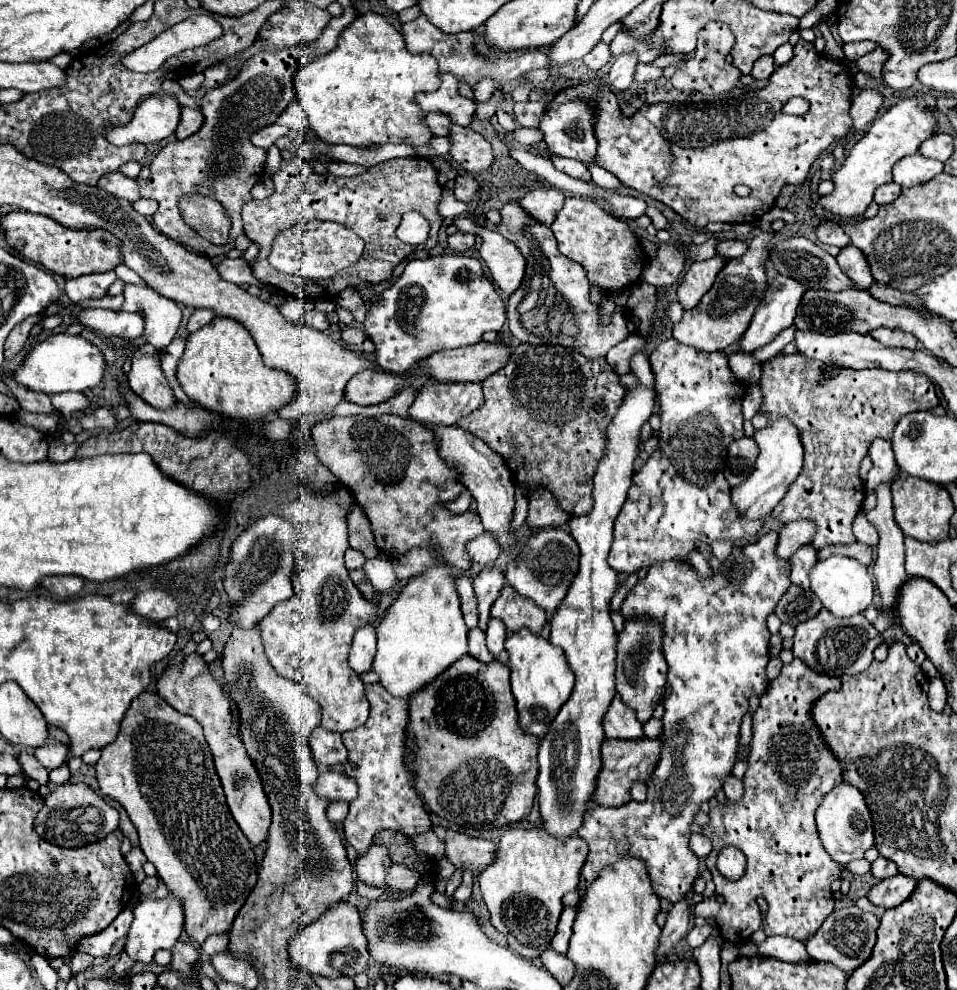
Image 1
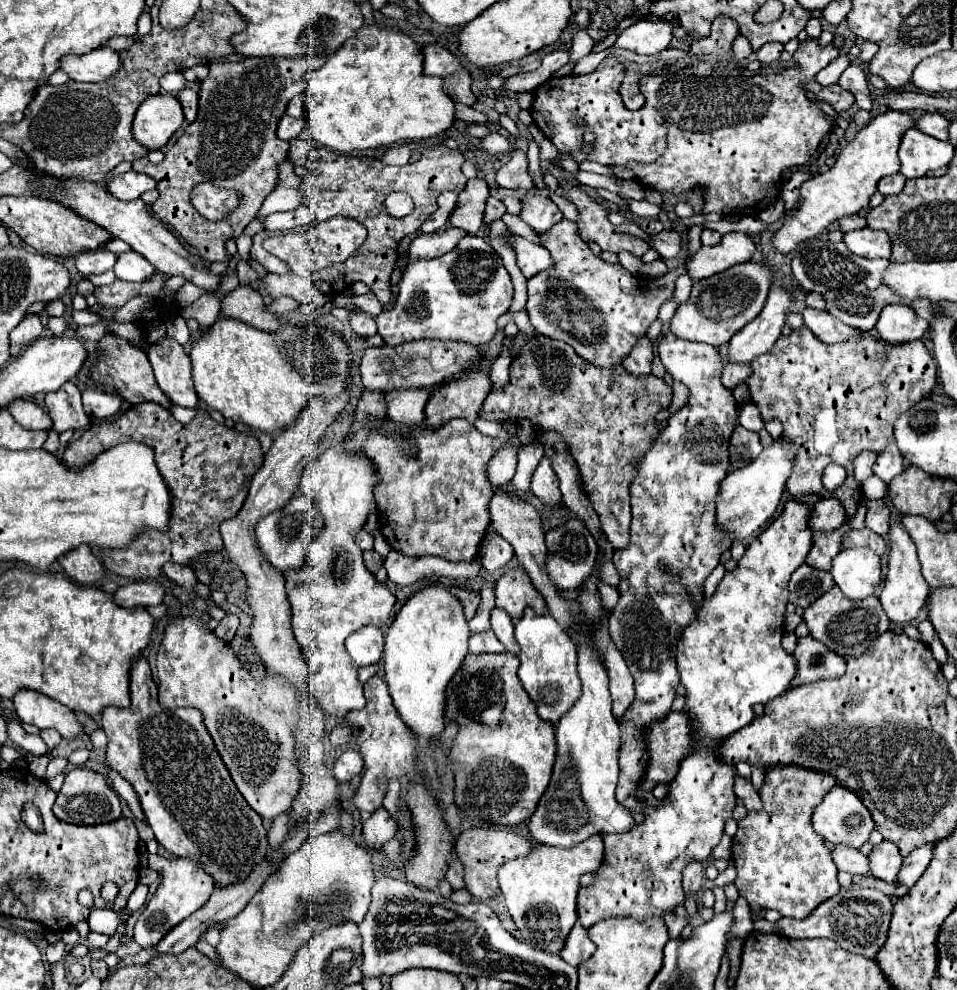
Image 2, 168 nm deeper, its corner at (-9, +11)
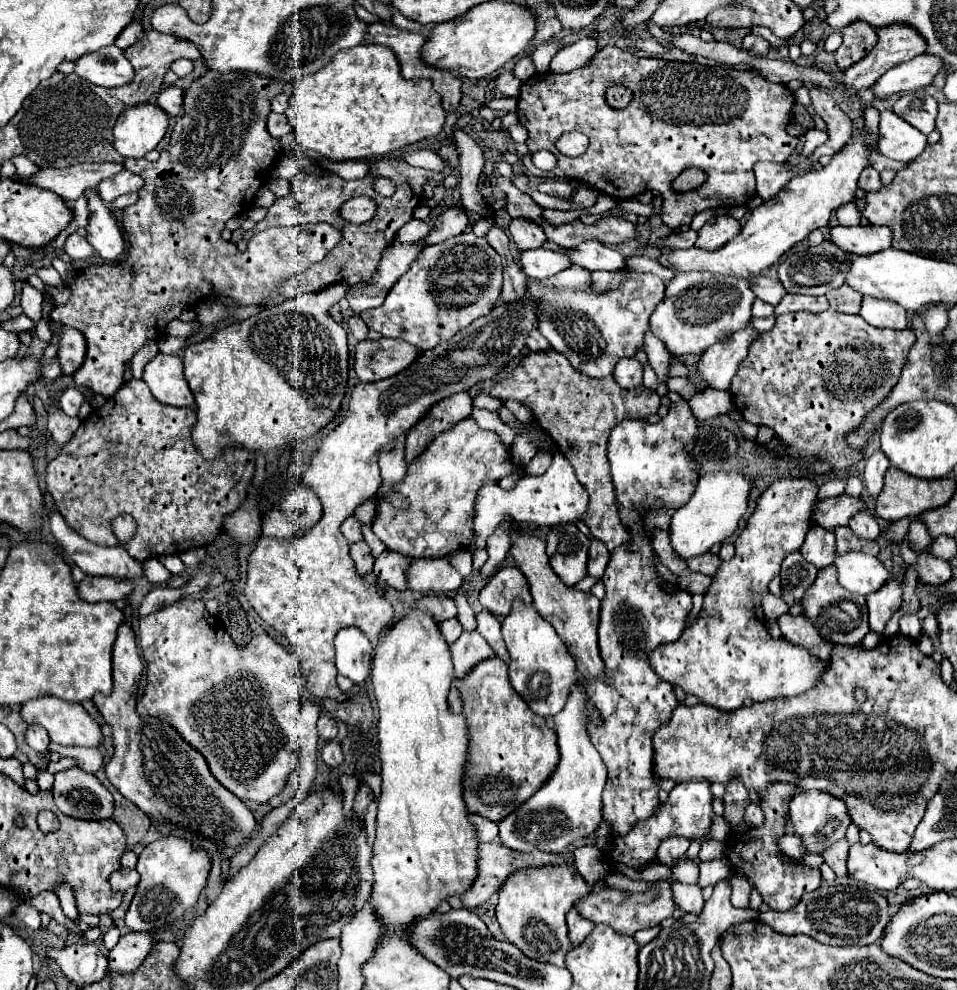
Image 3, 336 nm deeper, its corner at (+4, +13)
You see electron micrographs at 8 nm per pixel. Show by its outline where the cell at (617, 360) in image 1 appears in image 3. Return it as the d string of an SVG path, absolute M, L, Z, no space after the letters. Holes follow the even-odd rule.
M622 358L616 364L616 370L614 370L612 376L624 388L640 386L642 384L642 364L636 358Z

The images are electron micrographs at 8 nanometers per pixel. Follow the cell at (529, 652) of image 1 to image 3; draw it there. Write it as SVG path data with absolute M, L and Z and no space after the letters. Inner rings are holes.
M514 600L510 614L502 622L502 636L512 656L508 666L512 688L538 716L558 714L570 696L572 684L578 682L578 670L572 654L558 638L554 626L546 622L534 606L526 606L524 602Z

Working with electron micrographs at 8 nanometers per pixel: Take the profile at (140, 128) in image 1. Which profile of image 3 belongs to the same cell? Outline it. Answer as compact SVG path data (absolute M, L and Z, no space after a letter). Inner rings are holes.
M154 104L126 108L114 126L114 148L124 158L144 158L164 138L168 116Z

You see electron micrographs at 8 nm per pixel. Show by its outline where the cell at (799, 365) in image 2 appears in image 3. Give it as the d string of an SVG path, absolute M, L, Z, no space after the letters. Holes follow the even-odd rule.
M834 310L818 314L780 314L776 318L776 326L770 332L760 334L752 342L748 356L740 362L740 368L730 384L732 402L746 422L756 426L770 426L776 436L790 446L784 448L790 456L802 462L822 458L830 462L832 474L842 472L850 466L856 466L864 456L864 450L848 446L846 434L854 430L860 420L890 394L900 378L914 340L914 332L910 328L874 328L858 314L838 314Z

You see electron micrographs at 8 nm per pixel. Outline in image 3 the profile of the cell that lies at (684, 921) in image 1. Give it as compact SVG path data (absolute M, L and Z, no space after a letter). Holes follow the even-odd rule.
M668 836L666 840L660 842L658 850L656 850L656 856L658 856L658 862L666 864L666 866L674 866L676 862L684 860L684 852L688 850L690 846L690 840L688 838L682 838L682 836Z

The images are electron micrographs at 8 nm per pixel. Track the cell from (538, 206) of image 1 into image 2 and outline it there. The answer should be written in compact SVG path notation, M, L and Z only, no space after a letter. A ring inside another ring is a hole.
M529 192L529 194L523 196L521 204L523 204L523 208L521 208L519 216L535 232L545 232L545 230L549 230L553 224L557 224L563 218L563 214L559 212L557 204L551 198L543 196L543 194Z

